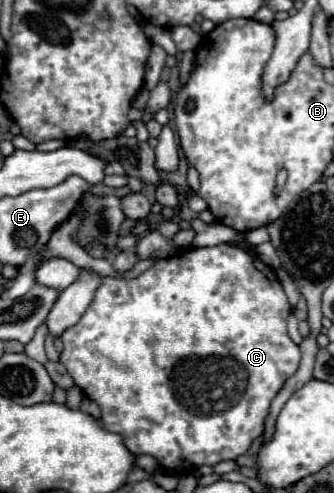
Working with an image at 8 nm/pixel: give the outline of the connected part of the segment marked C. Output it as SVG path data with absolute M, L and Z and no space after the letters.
M230 243L216 247L190 247L168 259L156 261L148 271L144 271L134 279L104 277L102 285L96 289L94 301L90 303L82 319L74 327L62 333L64 351L60 355L60 363L66 367L66 371L72 375L76 385L84 391L84 395L100 405L102 427L110 433L118 433L130 453L152 455L154 459L158 459L162 469L172 473L184 473L190 471L192 467L202 467L202 465L212 467L220 461L236 461L240 455L246 455L250 445L262 435L264 417L268 415L270 401L276 397L284 381L298 371L300 349L286 333L288 315L290 315L290 303L280 287L276 273L258 257L252 257L248 251Z

